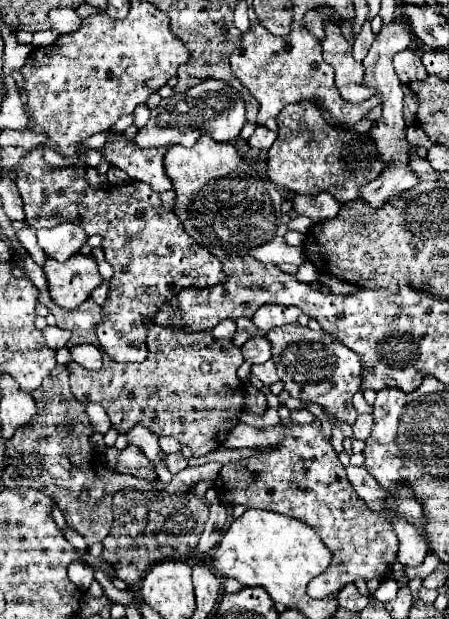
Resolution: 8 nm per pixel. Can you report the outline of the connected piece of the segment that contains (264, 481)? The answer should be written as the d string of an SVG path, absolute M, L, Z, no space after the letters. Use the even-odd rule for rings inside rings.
M317 417L305 425L291 421L289 425L279 423L277 427L283 429L285 439L273 447L257 449L257 453L247 459L225 463L215 481L215 491L225 505L241 503L245 507L277 511L313 527L333 553L333 561L325 573L317 575L307 585L309 597L329 599L357 579L369 581L389 577L399 549L399 539L389 517L399 517L411 523L429 545L423 503L407 485L399 483L397 489L389 493L383 511L371 511L347 479L345 467L337 459L331 443L323 437L321 421Z

